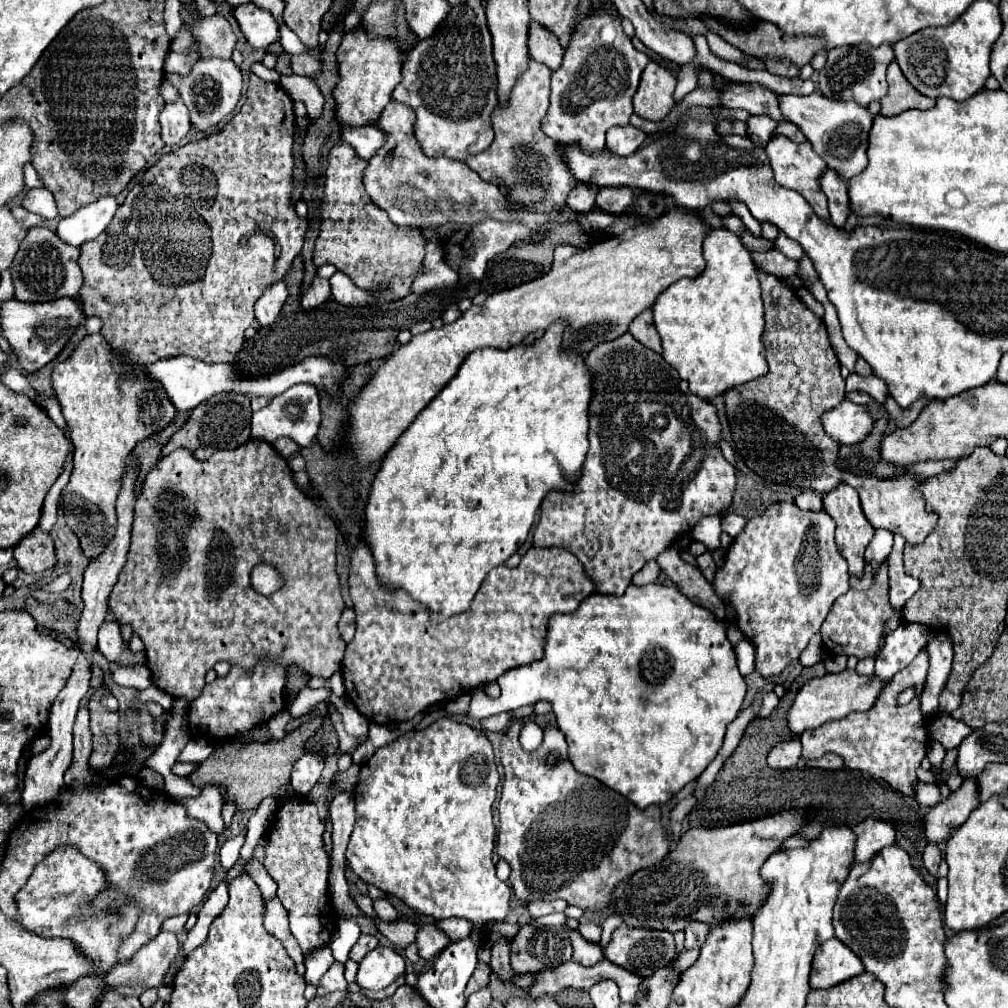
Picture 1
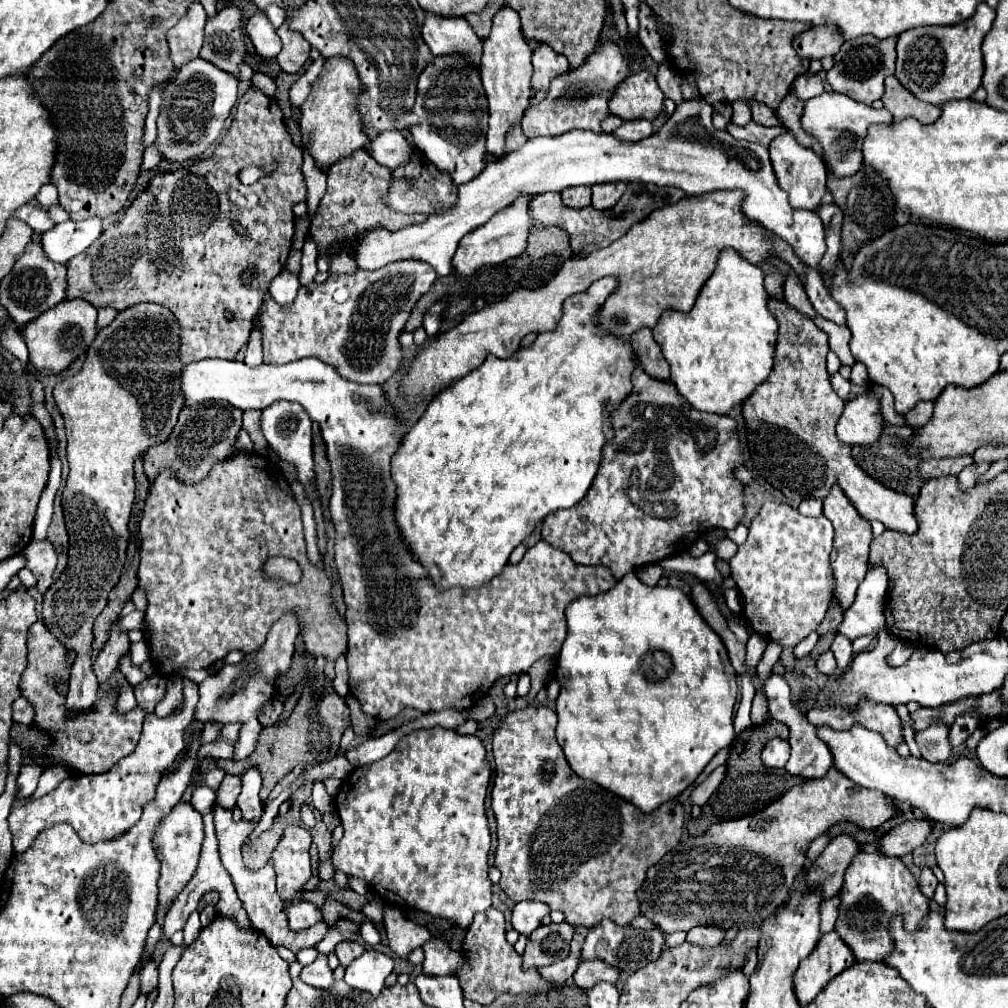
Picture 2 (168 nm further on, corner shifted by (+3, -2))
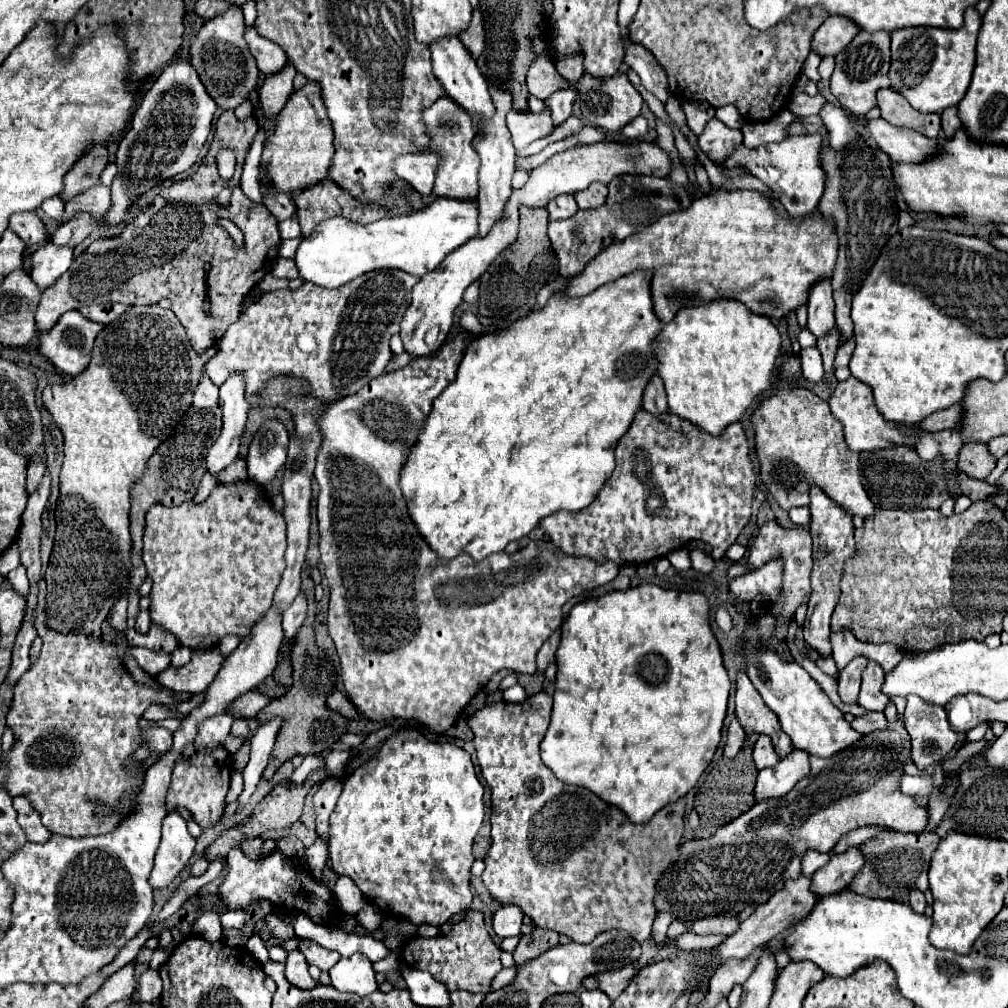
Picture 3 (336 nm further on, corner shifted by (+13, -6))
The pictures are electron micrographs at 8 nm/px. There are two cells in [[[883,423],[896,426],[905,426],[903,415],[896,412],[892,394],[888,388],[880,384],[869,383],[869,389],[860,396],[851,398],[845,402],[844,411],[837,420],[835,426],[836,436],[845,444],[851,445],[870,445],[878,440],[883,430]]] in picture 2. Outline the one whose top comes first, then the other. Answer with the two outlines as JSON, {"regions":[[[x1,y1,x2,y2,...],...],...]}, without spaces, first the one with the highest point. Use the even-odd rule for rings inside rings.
{"regions":[[[869,383,868,391,872,392,873,395,879,399,883,423,896,426,905,426,904,417,896,412,893,397,888,388,880,386,880,384]],[[869,391,845,402,844,411,835,426,838,439,851,447,876,442,882,430,879,399]]]}

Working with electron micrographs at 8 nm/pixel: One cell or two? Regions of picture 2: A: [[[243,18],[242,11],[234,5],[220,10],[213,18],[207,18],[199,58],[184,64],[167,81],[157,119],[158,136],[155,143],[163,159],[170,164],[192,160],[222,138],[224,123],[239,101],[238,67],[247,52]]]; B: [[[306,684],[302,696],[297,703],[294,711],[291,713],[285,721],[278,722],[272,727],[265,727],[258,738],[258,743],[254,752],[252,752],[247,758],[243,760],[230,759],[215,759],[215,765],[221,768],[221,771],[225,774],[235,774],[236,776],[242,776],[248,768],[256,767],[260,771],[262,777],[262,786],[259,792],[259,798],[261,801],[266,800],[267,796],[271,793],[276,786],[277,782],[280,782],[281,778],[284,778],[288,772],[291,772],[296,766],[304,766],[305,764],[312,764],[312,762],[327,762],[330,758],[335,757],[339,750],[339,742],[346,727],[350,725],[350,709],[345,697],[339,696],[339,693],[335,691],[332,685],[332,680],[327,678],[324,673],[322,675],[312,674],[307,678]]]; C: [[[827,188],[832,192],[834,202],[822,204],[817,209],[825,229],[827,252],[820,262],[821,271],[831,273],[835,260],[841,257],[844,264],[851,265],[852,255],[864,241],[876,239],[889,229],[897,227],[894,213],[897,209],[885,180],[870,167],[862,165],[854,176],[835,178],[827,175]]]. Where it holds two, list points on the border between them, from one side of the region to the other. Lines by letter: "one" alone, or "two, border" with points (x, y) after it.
A: two, border (199, 57), (211, 61), (223, 70), (230, 71), (238, 77)
B: one
C: two, border (833, 203), (842, 210), (843, 214), (840, 230), (840, 256)

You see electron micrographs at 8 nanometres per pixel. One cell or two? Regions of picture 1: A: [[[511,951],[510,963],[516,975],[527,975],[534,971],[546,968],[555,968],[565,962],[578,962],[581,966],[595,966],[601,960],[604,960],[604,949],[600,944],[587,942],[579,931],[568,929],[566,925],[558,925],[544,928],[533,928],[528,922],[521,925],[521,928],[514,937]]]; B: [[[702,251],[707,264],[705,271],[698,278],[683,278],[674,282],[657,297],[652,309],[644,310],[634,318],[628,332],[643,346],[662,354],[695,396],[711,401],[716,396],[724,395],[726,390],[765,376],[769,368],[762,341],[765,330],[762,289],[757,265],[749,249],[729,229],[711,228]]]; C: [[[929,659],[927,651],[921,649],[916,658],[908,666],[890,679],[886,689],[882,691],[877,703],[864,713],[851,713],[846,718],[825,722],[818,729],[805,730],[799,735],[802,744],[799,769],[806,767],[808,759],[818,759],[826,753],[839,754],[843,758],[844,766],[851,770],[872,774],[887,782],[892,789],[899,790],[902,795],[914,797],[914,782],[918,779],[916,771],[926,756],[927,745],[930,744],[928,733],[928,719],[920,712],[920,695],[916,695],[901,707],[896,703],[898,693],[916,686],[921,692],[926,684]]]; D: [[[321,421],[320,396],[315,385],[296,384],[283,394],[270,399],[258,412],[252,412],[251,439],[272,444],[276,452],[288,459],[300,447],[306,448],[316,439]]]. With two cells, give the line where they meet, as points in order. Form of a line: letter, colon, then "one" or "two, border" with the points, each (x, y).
A: two, border (568, 929), (567, 934), (570, 938), (572, 958)
B: two, border (652, 309), (653, 325), (661, 340), (662, 353)
C: one
D: two, border (271, 443), (277, 437), (283, 436), (290, 437), (300, 446)

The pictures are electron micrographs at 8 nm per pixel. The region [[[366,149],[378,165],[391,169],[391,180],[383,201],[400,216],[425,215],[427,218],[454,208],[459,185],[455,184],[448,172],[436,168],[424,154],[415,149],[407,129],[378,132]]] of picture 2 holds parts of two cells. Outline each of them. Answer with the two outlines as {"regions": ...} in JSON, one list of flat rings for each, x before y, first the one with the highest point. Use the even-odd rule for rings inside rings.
{"regions":[[[407,129,403,131,385,130,376,133,375,138,369,141,366,149,378,165,395,169,407,164,411,154,413,154,415,145]],[[414,149,407,164,391,169,391,180,383,201,400,216,425,215,427,218,454,208,458,200,458,188,459,185,455,184,448,172,436,168,424,154]]]}

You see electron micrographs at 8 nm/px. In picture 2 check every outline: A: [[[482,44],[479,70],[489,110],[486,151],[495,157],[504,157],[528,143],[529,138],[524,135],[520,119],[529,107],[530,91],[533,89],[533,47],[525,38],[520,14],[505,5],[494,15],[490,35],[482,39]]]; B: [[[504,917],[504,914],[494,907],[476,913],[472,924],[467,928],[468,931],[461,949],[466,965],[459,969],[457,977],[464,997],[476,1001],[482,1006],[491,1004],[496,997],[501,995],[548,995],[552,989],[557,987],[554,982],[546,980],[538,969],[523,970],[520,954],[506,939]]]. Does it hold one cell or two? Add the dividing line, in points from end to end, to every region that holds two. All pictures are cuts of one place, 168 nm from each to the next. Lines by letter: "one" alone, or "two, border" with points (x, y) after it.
A: two, border (519, 120), (505, 133), (505, 154)
B: one

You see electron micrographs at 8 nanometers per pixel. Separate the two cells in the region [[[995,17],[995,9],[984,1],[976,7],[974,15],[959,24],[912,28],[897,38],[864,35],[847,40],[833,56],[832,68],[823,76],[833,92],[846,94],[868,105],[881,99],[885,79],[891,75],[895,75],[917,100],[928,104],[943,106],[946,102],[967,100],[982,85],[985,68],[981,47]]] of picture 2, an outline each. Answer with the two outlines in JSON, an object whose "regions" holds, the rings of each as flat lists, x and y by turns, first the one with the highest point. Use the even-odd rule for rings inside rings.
{"regions":[[[981,2,968,20,950,26,921,26,897,36,896,79,917,100,935,106,971,98,982,85,985,72,982,43,992,29,996,11]],[[871,35,847,40,833,56,832,68,825,71,823,76,833,92,846,94,857,102,872,105,872,102,884,95,886,77,895,75,896,44,897,38,880,39]]]}

